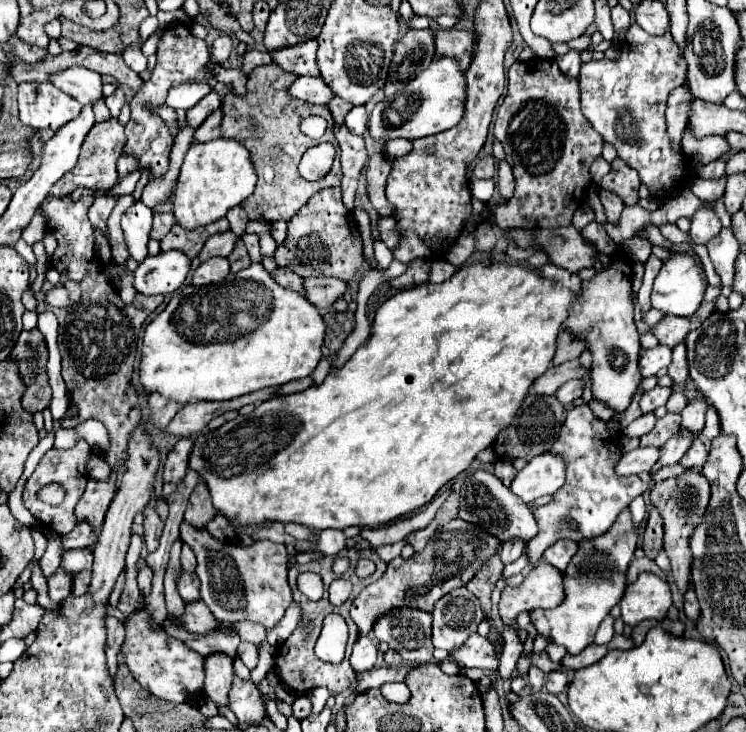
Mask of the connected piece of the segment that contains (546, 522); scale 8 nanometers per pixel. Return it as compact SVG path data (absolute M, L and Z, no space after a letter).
M588 405L574 407L566 415L566 423L562 425L560 437L550 449L550 453L560 455L566 463L566 483L552 495L552 501L548 505L534 507L534 517L540 531L526 545L532 563L538 563L544 549L554 545L558 539L582 541L606 533L616 521L618 513L626 509L636 495L642 495L644 491L652 489L658 481L664 481L668 477L678 477L686 470L678 463L674 467L658 469L656 473L650 475L648 483L640 481L636 475L618 479L614 475L614 463L618 463L620 459L620 447L616 439L618 433L608 431L608 423L596 419L588 409Z

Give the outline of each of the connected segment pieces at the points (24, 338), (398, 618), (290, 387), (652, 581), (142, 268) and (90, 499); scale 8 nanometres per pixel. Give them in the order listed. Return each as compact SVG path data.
M38 329L22 331L10 353L10 359L18 363L20 379L26 383L22 407L30 413L42 413L46 407L50 407L52 399L52 389L46 373L48 349L44 343L44 335Z
M412 607L388 611L378 623L374 623L372 635L376 641L384 641L398 651L404 663L422 665L434 659L434 645L430 643L430 613Z
M312 377L300 379L300 381L292 381L286 383L282 387L272 387L272 389L262 389L250 395L242 395L238 399L230 399L230 401L218 401L218 403L188 403L182 411L178 411L178 415L170 421L170 425L166 427L168 433L174 435L182 435L182 437L190 437L198 431L202 431L214 417L226 413L226 411L238 411L240 407L248 405L248 403L262 403L268 401L270 397L280 397L280 395L290 395L290 393L298 393L304 391L312 385Z
M640 573L638 579L626 587L626 593L620 601L622 619L630 627L644 619L664 619L670 605L670 585L654 573Z
M160 251L158 255L148 255L138 265L138 269L134 271L134 287L144 295L168 295L184 283L188 271L190 271L190 259L186 257L184 251Z
M112 467L112 473L106 481L88 479L88 487L76 505L78 521L88 521L96 531L100 531L102 519L116 493L116 473L118 473L118 467Z

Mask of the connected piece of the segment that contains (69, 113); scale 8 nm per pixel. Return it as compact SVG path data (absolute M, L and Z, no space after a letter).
M22 83L18 87L18 109L24 127L56 131L76 119L82 105L50 83Z

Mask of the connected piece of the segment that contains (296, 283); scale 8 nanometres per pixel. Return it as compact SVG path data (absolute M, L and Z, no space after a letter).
M276 267L270 275L272 275L272 279L276 279L282 287L290 287L290 289L294 289L294 291L298 291L298 293L304 293L304 289L302 289L302 277L298 277L296 273L292 273L292 271L288 271L288 269L282 269L282 267Z

